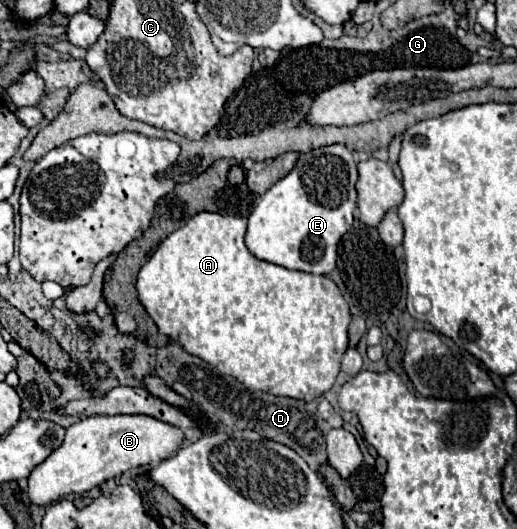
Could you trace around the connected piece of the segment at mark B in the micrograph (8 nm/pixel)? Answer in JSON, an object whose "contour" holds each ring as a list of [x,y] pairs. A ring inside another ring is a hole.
{"contour":[[[116,414],[90,416],[66,430],[66,438],[42,464],[38,464],[30,478],[26,496],[34,504],[50,504],[68,494],[82,494],[124,472],[136,472],[142,466],[156,466],[158,462],[176,454],[186,436],[180,428],[144,414]]]}

